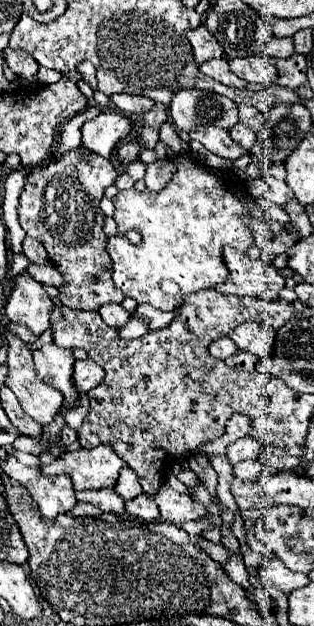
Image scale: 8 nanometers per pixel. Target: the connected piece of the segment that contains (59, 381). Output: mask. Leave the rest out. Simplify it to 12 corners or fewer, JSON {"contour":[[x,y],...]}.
{"contour":[[72,349],[34,351],[38,379],[62,391],[66,409],[78,397]]}

